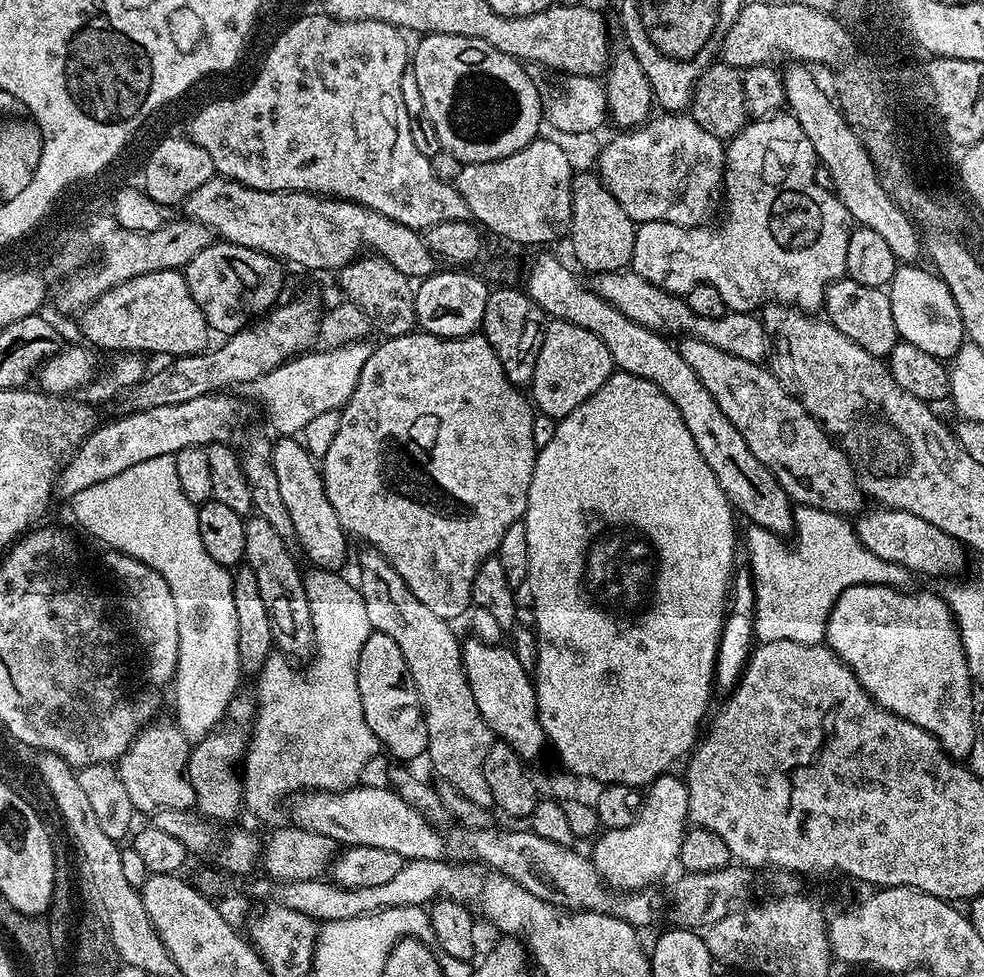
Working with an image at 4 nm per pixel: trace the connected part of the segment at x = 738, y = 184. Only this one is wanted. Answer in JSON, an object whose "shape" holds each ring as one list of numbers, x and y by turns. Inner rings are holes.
{"shape":[[773,114,763,118,753,119,744,125,737,136,727,141,724,153,724,183,722,185,722,212,724,217,720,220,717,228,713,226,701,226,698,228,683,228,677,224,671,224,665,220,658,222,646,222,636,229,634,238,634,254,632,255,631,271,637,272,646,282,666,290,672,296,687,297,690,290,699,284,709,284,722,294,722,302,726,302,729,312,755,313,761,306,775,302,785,306,799,308,801,312,815,313,823,305,824,295,834,281,845,275,846,246,848,245,848,233,850,231,850,217,846,206,836,197,835,191,823,188,816,181,816,168,818,172,818,161,814,146,810,146,810,138,802,130,802,126,790,114]]}

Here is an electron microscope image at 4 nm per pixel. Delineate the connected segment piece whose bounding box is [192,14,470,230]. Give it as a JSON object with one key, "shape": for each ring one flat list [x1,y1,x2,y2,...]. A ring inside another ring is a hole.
{"shape":[[327,14,319,15,304,16,301,20,294,21,292,25,288,24,280,36,273,39,267,55,264,56,256,72,255,87,247,95,243,95,243,99,208,108,208,111,192,125,192,133,195,133,196,140,212,153,217,173,227,176,229,180,242,182,254,190,311,192,337,200,352,200,402,226,417,230,427,230,443,220,469,219,468,207,462,194,458,194,458,190,449,181,438,179,429,156,420,153,418,146,414,146,412,119,408,116,406,102,402,102,402,74,410,68,410,44,408,48,407,42,404,41,405,33,392,24,377,20,336,20]]}

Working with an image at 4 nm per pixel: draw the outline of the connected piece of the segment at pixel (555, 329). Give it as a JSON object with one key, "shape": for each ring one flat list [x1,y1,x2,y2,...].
{"shape":[[552,320,544,329,542,346,538,350,538,358,534,366,534,374,530,385,530,400,541,416,569,416,586,398,590,398,612,377,614,365,610,358,610,350,606,350,606,342,598,338,590,330,582,326,574,326,565,320]]}

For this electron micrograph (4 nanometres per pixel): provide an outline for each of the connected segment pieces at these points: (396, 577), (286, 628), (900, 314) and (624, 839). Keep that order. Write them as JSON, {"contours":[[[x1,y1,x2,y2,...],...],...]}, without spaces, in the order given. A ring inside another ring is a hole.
{"contours":[[[365,547,360,556,360,580,358,587,362,594,362,602,366,602,366,614,370,617,370,626,382,634,390,634,394,642,398,642,398,650,402,650,402,658,406,658,406,666,410,666,410,678,414,678,414,686,418,690,420,705,424,711,424,721,428,731,427,759,432,759,432,768,441,777,443,783,454,786,474,806,482,806,486,809,493,807,492,791,486,786,486,774,484,763,486,754,490,754,490,746,494,737,490,726,480,717,478,702,474,702,474,694,470,692,470,682,464,669,464,657,462,655,461,637,452,633,453,625,449,621,438,618,438,614,431,612,428,607,422,606,418,598,402,582,398,570,390,566,390,562,376,548]],[[257,516,245,521,246,566,254,570,262,602,271,620,273,641,277,649,291,659,307,659,315,649,313,638,313,616,310,614,309,599,306,598,303,573,296,568,296,562,289,553,288,545,271,528,270,522]],[[916,264,897,267,890,287,887,289,890,306,894,310,894,326,898,326,900,340,919,346,926,354,945,362,951,361,966,342,964,323,958,314,958,306,935,271]],[[665,774,647,785,638,818,622,830,607,829,595,841,590,859,609,889,617,893,653,887,680,859,688,818,688,786,683,779],[648,792,648,796,647,796],[600,840,600,841,599,841]]]}

